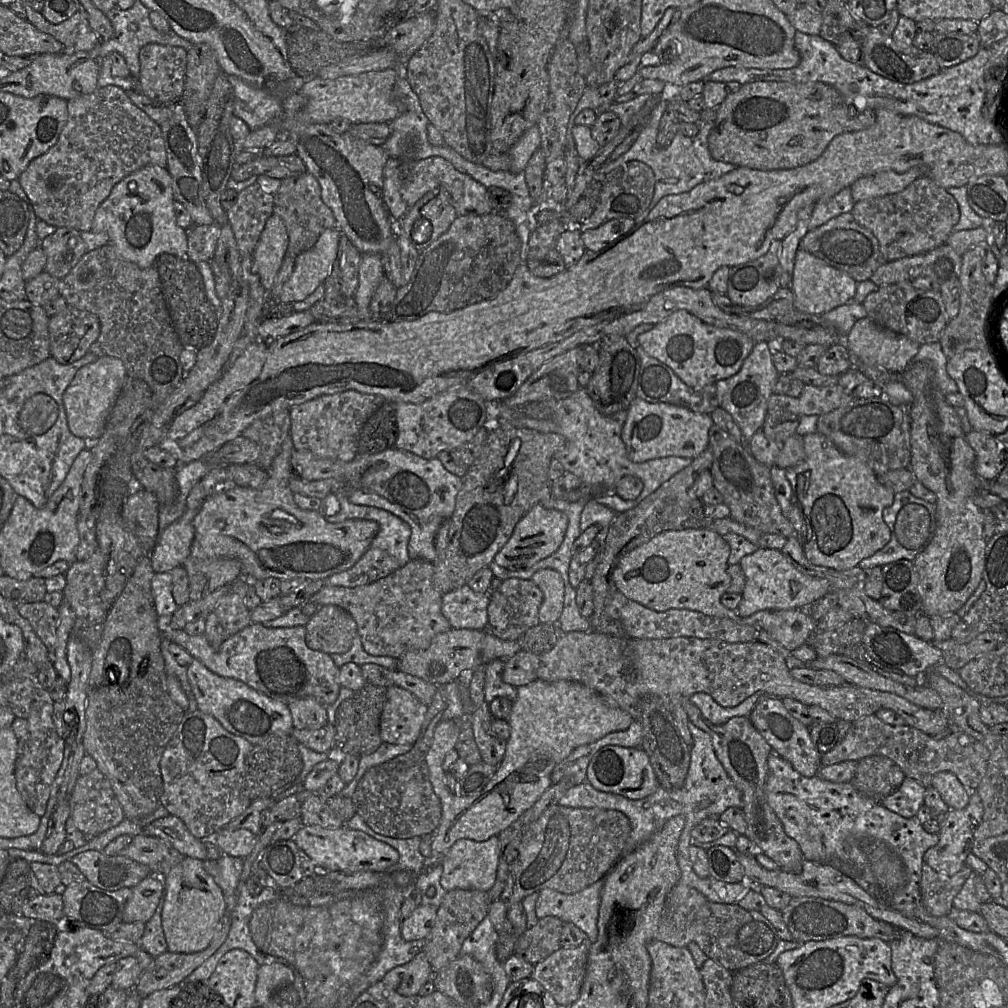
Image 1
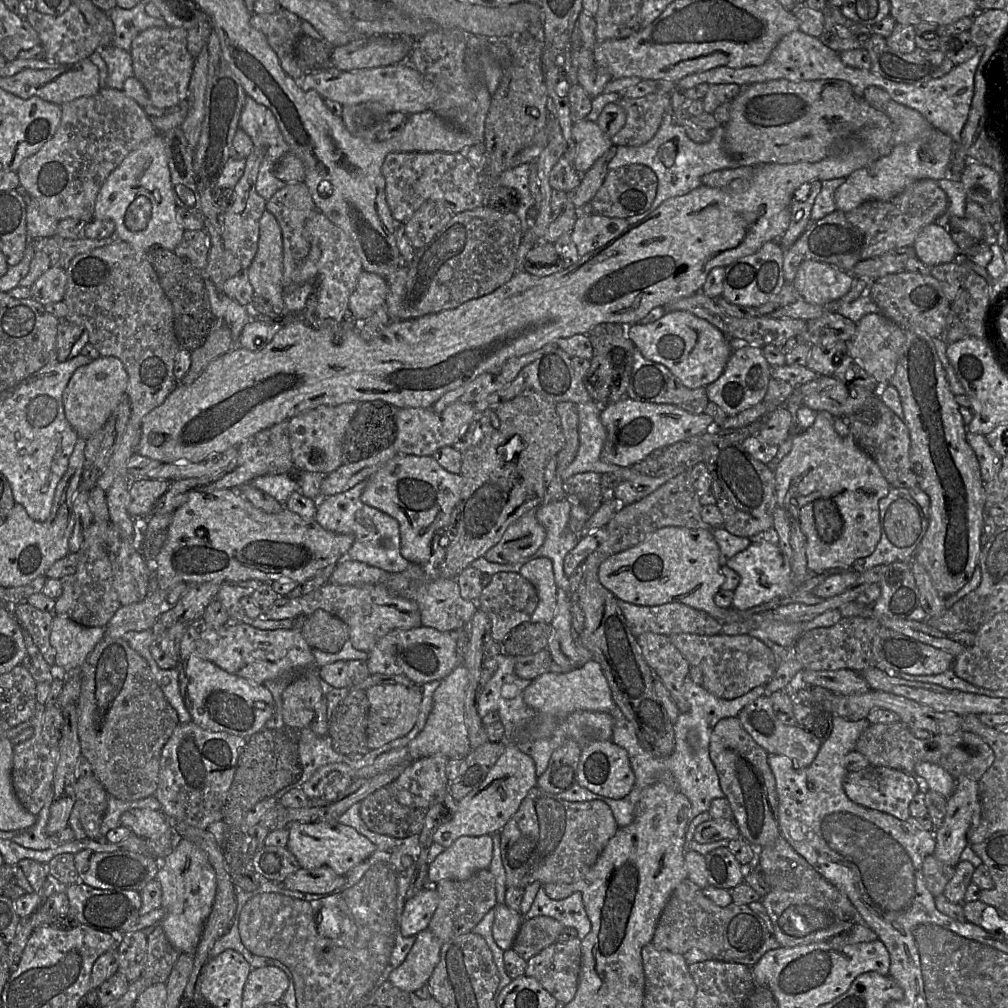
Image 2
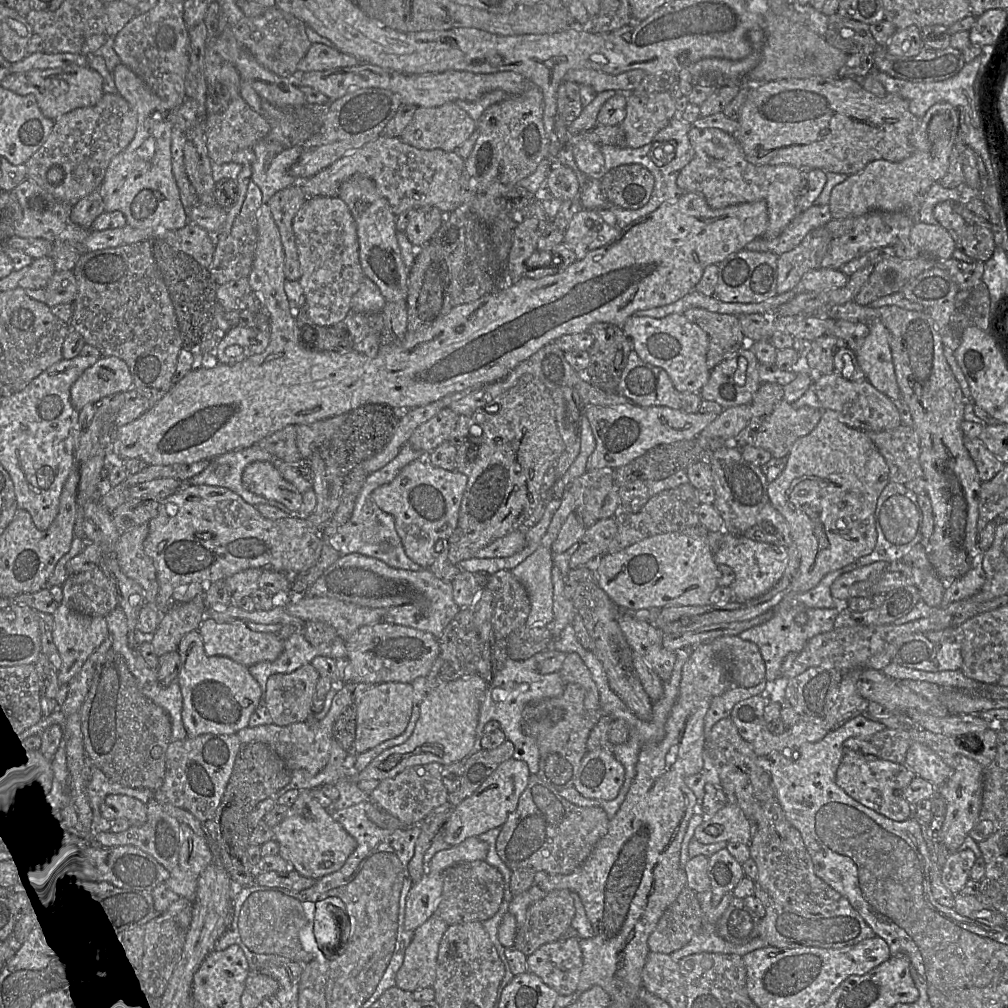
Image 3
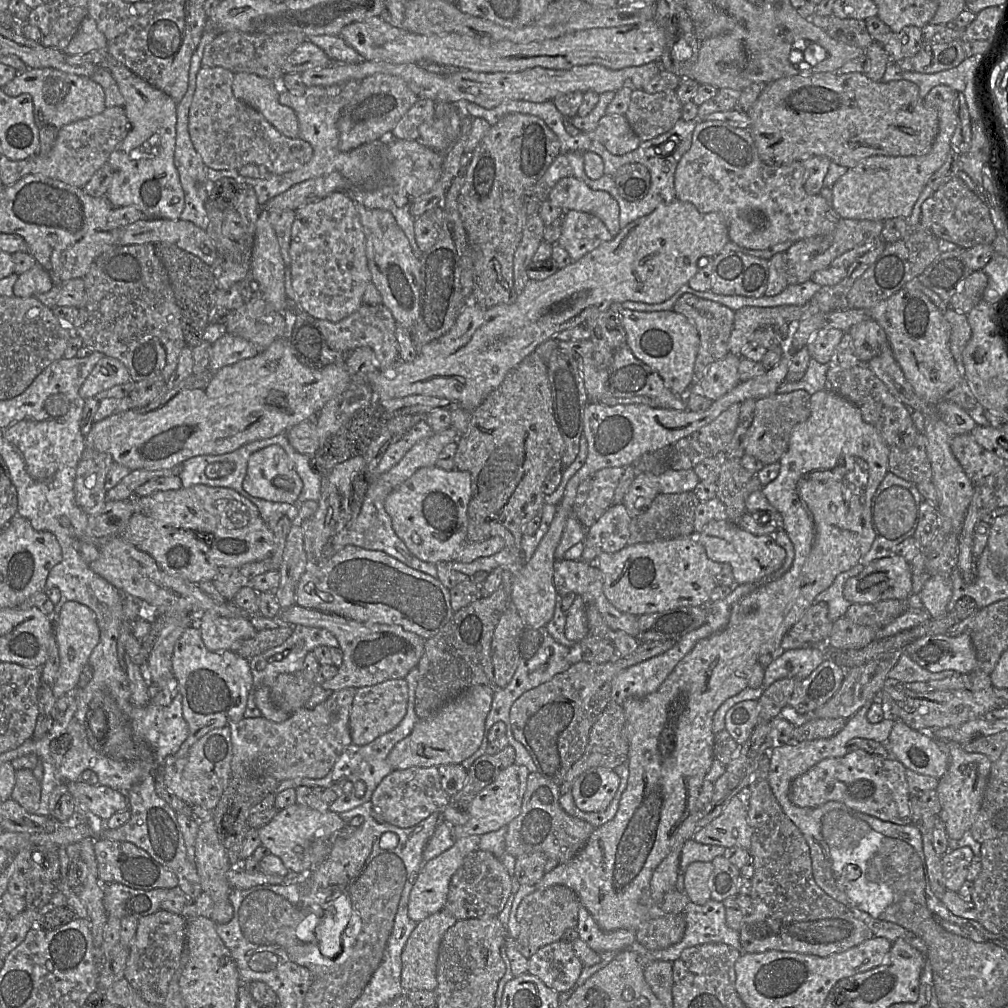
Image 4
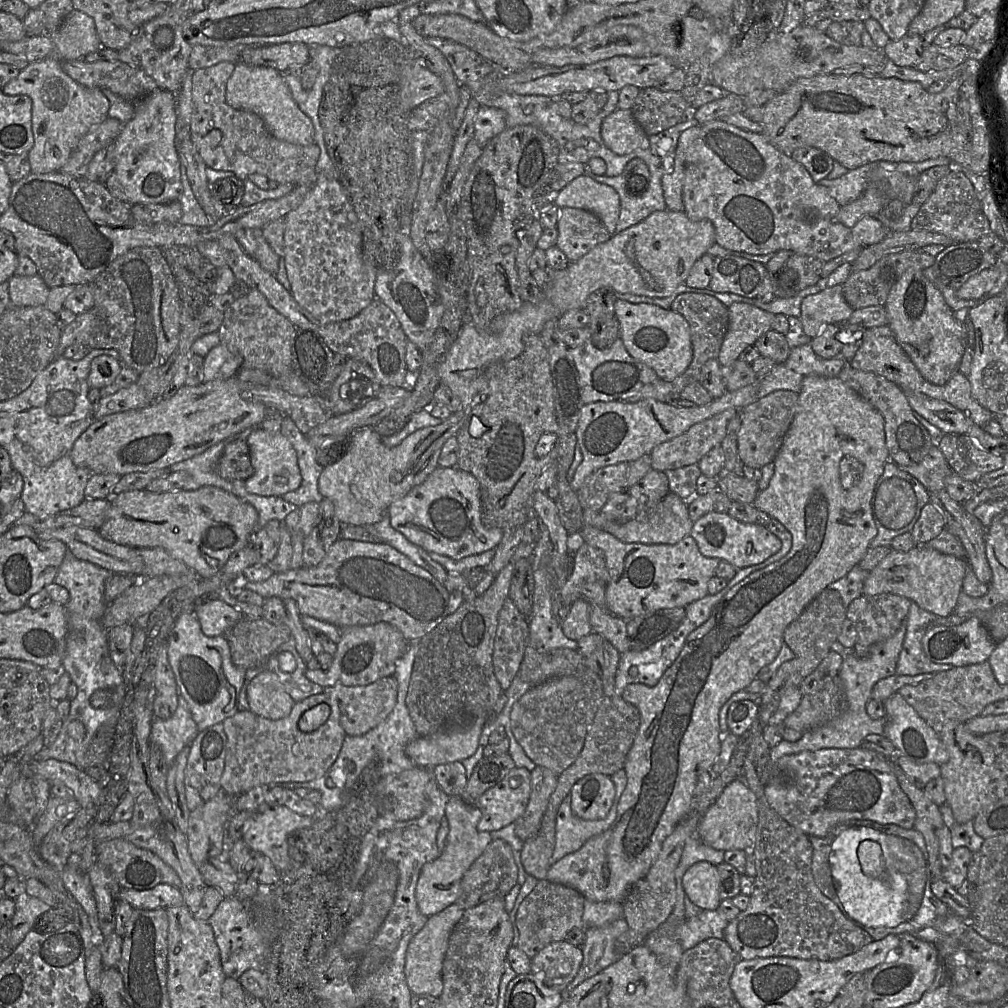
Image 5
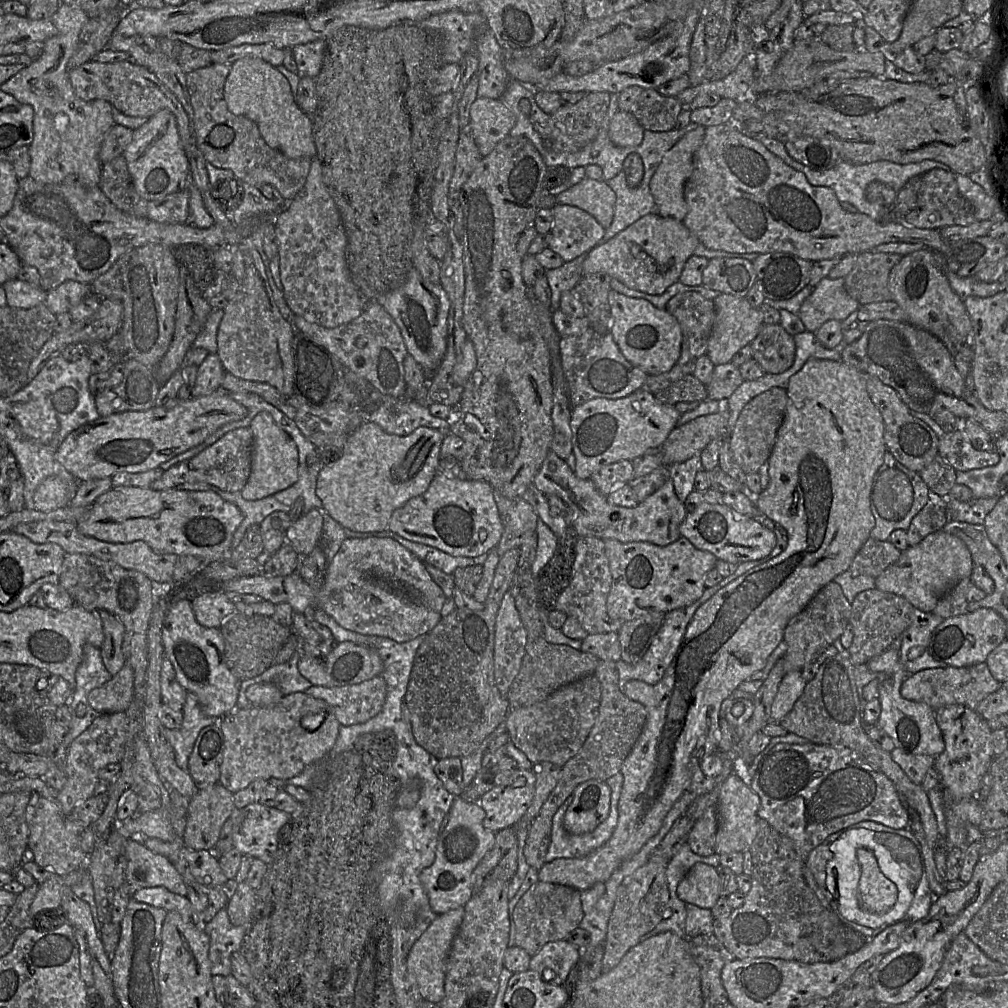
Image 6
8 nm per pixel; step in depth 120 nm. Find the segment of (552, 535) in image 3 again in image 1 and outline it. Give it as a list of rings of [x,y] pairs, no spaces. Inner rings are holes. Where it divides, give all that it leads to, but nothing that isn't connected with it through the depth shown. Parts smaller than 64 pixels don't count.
[[[550,568],[541,569],[533,574],[531,580],[543,593],[539,622],[557,623],[564,606],[564,582],[560,573]]]

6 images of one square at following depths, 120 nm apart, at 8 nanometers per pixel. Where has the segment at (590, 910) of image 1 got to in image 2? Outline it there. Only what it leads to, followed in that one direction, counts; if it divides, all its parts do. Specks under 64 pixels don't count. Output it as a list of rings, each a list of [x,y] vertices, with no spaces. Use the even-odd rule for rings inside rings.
[[[542,886],[539,888],[530,910],[523,916],[523,922],[538,916],[551,917],[564,927],[575,928],[578,932],[577,938],[580,940],[591,931],[591,922],[580,892],[574,892],[562,900],[553,900],[546,894]]]

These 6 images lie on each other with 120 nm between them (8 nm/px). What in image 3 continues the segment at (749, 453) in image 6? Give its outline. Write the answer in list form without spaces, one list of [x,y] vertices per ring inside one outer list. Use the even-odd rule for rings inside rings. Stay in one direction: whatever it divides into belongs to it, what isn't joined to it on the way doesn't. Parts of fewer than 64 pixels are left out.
[[[781,399],[760,425],[753,445],[767,450],[774,458],[788,457],[793,443],[816,427],[821,412],[809,406],[795,408]]]

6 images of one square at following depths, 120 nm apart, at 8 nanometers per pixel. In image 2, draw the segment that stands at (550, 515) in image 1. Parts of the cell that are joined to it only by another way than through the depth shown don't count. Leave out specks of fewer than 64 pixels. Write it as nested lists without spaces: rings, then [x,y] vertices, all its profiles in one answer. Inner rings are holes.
[[[527,513],[510,525],[501,540],[483,556],[487,561],[514,564],[531,557],[544,543],[545,528],[535,513]]]

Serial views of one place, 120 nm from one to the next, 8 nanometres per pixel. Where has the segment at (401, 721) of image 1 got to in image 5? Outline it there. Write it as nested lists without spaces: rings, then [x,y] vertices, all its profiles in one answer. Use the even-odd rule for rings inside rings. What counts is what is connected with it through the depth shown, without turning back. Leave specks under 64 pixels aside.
[[[394,676],[378,679],[369,685],[344,686],[337,684],[324,687],[323,693],[338,701],[340,723],[347,735],[361,736],[384,721],[393,711],[397,702],[398,682]]]

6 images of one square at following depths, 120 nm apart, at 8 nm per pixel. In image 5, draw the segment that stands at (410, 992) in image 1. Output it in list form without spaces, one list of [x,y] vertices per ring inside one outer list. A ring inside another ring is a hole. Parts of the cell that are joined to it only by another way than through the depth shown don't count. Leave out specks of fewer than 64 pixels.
[[[452,904],[428,918],[424,927],[411,940],[405,962],[405,979],[412,994],[425,994],[439,998],[443,992],[442,967],[449,938],[464,914],[457,904]]]

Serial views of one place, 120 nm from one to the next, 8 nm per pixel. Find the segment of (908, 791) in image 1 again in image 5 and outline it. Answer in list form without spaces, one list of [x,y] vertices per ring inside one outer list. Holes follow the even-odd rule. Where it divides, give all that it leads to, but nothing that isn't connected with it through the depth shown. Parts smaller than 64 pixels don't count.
[[[862,746],[853,749],[825,748],[785,755],[771,764],[764,793],[769,805],[784,820],[808,836],[824,837],[836,826],[851,820],[871,820],[911,829],[914,828],[915,809],[900,787],[891,759]]]

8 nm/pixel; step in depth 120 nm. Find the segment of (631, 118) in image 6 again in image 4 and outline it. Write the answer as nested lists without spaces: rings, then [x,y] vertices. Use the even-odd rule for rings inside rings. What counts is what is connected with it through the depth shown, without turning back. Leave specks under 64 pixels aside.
[[[605,114],[597,127],[587,135],[598,140],[613,155],[624,155],[641,144],[625,115]]]

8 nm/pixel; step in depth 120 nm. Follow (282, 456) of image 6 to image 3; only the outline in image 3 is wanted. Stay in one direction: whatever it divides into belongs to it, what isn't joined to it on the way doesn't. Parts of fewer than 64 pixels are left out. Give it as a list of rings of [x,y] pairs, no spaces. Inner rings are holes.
[[[254,461],[246,466],[242,474],[246,489],[269,500],[281,502],[295,513],[303,503],[302,493],[285,480],[279,470],[268,461]]]

